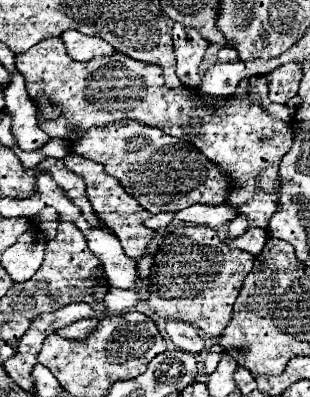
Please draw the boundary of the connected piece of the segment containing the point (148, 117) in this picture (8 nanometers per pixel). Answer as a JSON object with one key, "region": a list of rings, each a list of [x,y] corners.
{"region":[[[50,38],[50,40],[40,40],[40,44],[32,46],[24,54],[16,54],[16,68],[20,74],[26,78],[26,90],[30,96],[46,96],[48,102],[54,108],[60,108],[60,116],[56,120],[38,120],[40,128],[50,136],[50,138],[62,138],[62,140],[72,140],[74,128],[78,130],[88,130],[92,126],[108,126],[112,122],[120,122],[122,118],[132,118],[138,120],[146,126],[158,126],[170,136],[188,140],[196,144],[200,152],[204,152],[212,162],[220,164],[224,168],[224,174],[230,180],[230,190],[232,194],[226,198],[226,202],[234,204],[240,208],[242,214],[248,216],[250,226],[260,226],[268,228],[268,220],[276,212],[276,202],[278,202],[278,164],[282,156],[290,150],[292,146],[292,130],[286,122],[274,120],[272,116],[266,114],[266,110],[258,104],[250,104],[248,100],[232,100],[232,98],[212,98],[202,94],[198,88],[182,88],[182,90],[170,90],[164,86],[162,70],[152,64],[144,64],[138,60],[132,60],[124,54],[112,54],[104,58],[94,58],[88,62],[76,62],[68,56],[64,48],[62,38]]]}

